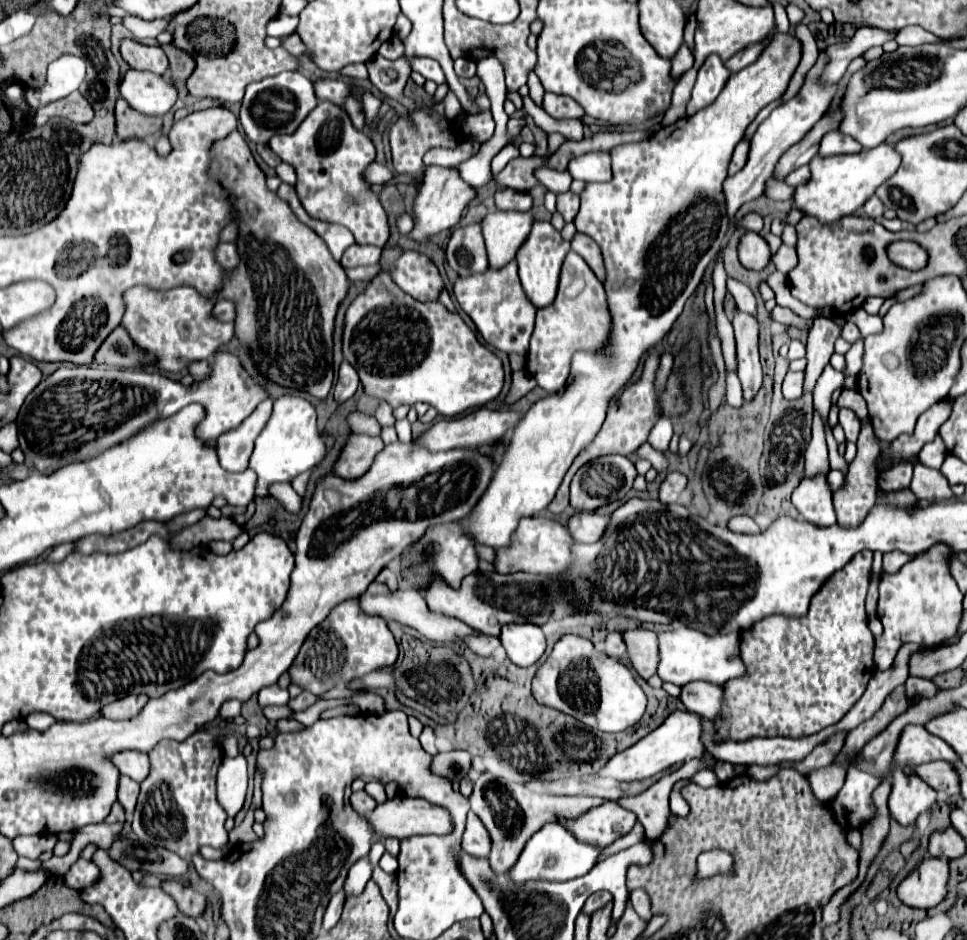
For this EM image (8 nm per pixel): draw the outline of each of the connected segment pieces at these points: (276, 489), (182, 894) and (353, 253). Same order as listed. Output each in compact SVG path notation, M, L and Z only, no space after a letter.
M274 483L270 487L272 497L276 499L276 503L280 503L280 507L292 515L298 515L302 509L302 497L296 495L296 491L292 489L290 483Z
M166 881L162 885L162 889L172 895L172 899L178 903L178 909L188 915L188 917L202 917L204 911L206 911L206 897L196 893L192 887L184 887L182 883L178 881Z
M352 245L344 253L340 265L344 269L354 269L354 267L360 267L360 265L374 265L374 263L380 261L380 253L382 253L380 247L372 247L372 245Z

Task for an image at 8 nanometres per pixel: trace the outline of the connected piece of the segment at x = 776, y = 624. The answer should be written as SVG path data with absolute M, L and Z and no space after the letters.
M862 551L844 569L836 571L836 575L832 575L824 587L820 587L820 591L812 597L806 615L770 615L740 633L740 651L748 675L732 679L722 687L724 719L714 723L720 737L728 735L740 741L752 737L810 737L820 733L824 727L836 725L848 713L848 709L866 691L870 677L876 673L874 635L868 629L864 609L870 571L872 551Z

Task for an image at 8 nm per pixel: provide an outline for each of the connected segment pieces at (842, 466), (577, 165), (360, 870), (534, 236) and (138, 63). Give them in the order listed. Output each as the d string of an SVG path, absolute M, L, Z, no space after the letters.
M826 423L826 442L828 446L830 469L840 470L846 477L848 472L848 463L838 453L838 443L836 443L836 440L833 437L832 430L828 429L828 423Z
M586 153L580 157L574 157L568 165L568 171L574 179L582 181L610 181L610 153Z
M364 857L360 861L356 861L346 877L346 883L344 883L344 891L346 895L358 895L364 891L366 883L372 879L372 865L370 865L370 859Z
M536 221L528 241L520 247L516 261L518 261L518 267L520 267L522 289L528 297L528 301L536 309L548 307L554 301L556 291L558 291L558 281L560 281L560 269L562 269L562 263L564 263L564 257L566 257L568 251L570 251L570 243L564 241L560 237L560 233L550 223L544 223L544 221Z
M124 39L120 53L124 61L136 71L152 71L156 75L164 75L168 71L168 57L160 47L148 47L132 39Z

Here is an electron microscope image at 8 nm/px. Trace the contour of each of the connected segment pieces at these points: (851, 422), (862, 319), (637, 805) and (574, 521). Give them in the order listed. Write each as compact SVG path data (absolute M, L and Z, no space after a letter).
M840 409L840 425L842 425L848 441L856 441L858 439L860 421L858 421L858 417L850 409Z
M858 307L858 309L852 311L852 313L848 313L846 319L852 321L852 323L860 329L860 333L862 333L864 337L882 331L882 317L880 317L880 315L868 315L862 307Z
M692 759L670 775L664 775L658 783L654 783L650 789L646 789L642 795L620 799L618 803L626 809L634 811L638 815L638 821L642 823L646 831L646 839L656 841L670 823L670 807L668 807L668 795L672 791L674 783L690 779L699 770L711 770L716 759Z
M578 513L570 519L568 531L578 543L596 543L596 539L600 539L600 535L606 533L608 523L610 523L608 517L592 515L592 513L582 513L582 515Z

